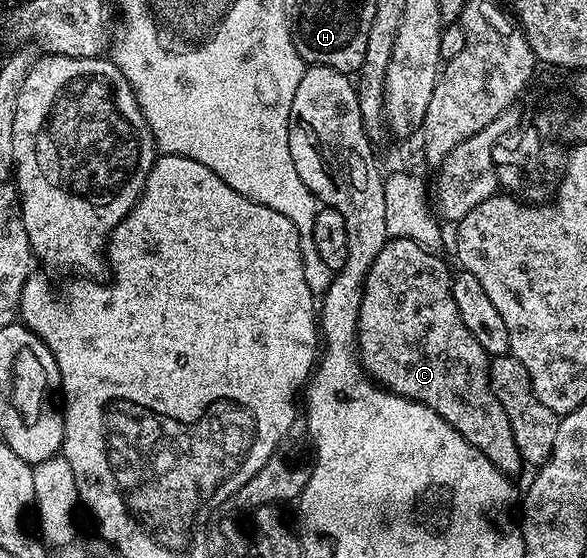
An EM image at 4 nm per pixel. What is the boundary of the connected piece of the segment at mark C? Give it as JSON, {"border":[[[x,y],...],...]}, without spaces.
{"border":[[[396,237],[388,240],[382,251],[378,251],[378,259],[370,263],[370,271],[364,276],[358,307],[356,351],[360,364],[365,374],[389,393],[422,403],[446,419],[446,423],[450,423],[458,435],[478,447],[478,451],[482,451],[490,463],[508,475],[511,469],[521,468],[522,465],[520,452],[510,431],[510,419],[506,419],[506,411],[502,411],[502,403],[498,403],[488,381],[489,355],[478,339],[470,335],[466,323],[462,323],[462,315],[458,315],[458,303],[454,303],[452,294],[453,274],[448,273],[447,263],[439,256],[439,252],[417,245],[408,238]]]}

